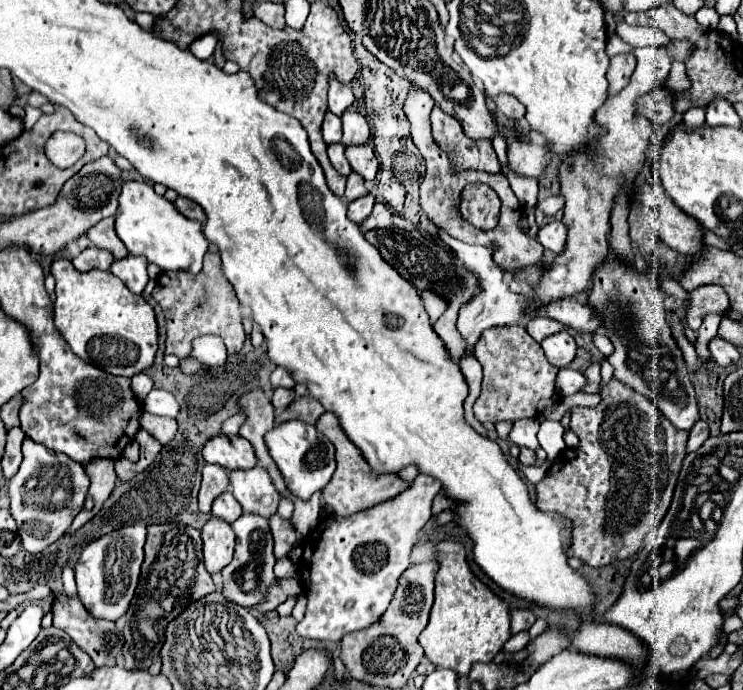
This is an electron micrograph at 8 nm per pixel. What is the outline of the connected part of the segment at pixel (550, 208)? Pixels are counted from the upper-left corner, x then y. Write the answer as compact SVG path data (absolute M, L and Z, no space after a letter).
M556 195L538 202L535 208L544 212L546 216L554 216L560 209L563 209L564 205L564 198L561 195Z

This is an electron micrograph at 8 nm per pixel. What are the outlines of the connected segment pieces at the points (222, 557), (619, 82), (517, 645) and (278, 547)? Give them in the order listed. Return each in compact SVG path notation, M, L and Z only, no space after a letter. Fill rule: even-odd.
M212 517L204 529L202 529L202 541L204 541L204 565L210 575L220 573L234 557L234 531L232 527Z
M614 55L610 59L610 67L606 73L608 83L610 83L610 87L608 87L610 97L620 93L620 89L624 89L628 85L628 79L634 71L634 65L636 65L636 61L632 59L632 55Z
M522 631L511 638L505 643L503 650L507 653L516 653L524 649L529 643L530 637L528 631Z
M272 515L270 519L270 529L274 535L274 555L276 559L286 559L288 553L294 549L298 541L298 533L292 527L290 521L282 519L280 515Z

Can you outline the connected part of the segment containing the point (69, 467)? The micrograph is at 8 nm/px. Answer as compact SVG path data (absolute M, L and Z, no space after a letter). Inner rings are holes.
M30 437L24 439L22 451L24 459L20 463L20 469L8 481L10 513L18 523L22 547L30 553L38 553L68 531L74 517L80 513L84 505L90 481L80 463L76 463L60 451L32 441Z

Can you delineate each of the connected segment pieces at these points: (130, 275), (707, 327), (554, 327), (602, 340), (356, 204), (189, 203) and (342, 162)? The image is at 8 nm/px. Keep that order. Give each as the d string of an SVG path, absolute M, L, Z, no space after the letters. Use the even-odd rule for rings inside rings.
M128 255L124 259L118 259L112 263L110 271L136 295L140 295L148 283L148 271L146 271L146 259Z
M714 313L707 315L700 328L698 329L698 338L696 341L696 353L702 361L710 359L708 353L708 343L717 334L717 330L721 321L721 317Z
M534 317L534 319L530 319L528 325L526 325L528 335L530 335L534 341L538 341L538 343L544 341L546 337L550 337L550 335L562 331L562 329L566 329L566 327L564 327L560 321L546 319L546 317Z
M600 333L600 335L594 335L594 343L596 343L596 347L600 349L600 353L604 355L604 357L608 357L608 355L612 355L612 351L614 351L614 345L612 345L612 341L604 335L604 333Z
M364 195L356 201L350 201L348 203L348 217L354 221L354 223L362 223L370 213L372 213L372 205L374 205L374 195Z
M178 197L178 199L174 201L174 205L176 205L176 209L178 209L182 215L186 215L188 219L194 219L194 221L200 221L200 223L204 223L204 221L206 221L204 209L202 209L198 203L194 203L192 199Z
M334 143L334 145L328 145L328 157L334 165L334 169L340 173L340 175L350 175L352 169L350 169L350 163L346 161L344 157L344 145L342 143Z

